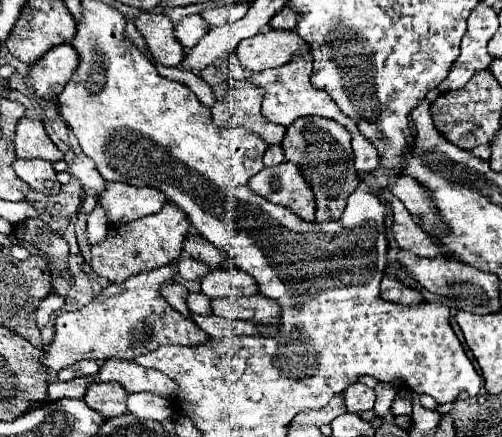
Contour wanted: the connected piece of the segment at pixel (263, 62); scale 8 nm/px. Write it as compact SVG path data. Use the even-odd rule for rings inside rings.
M277 29L257 33L255 37L241 41L237 47L241 65L251 73L285 65L293 55L305 53L309 53L309 45L303 43L303 39L295 31Z

